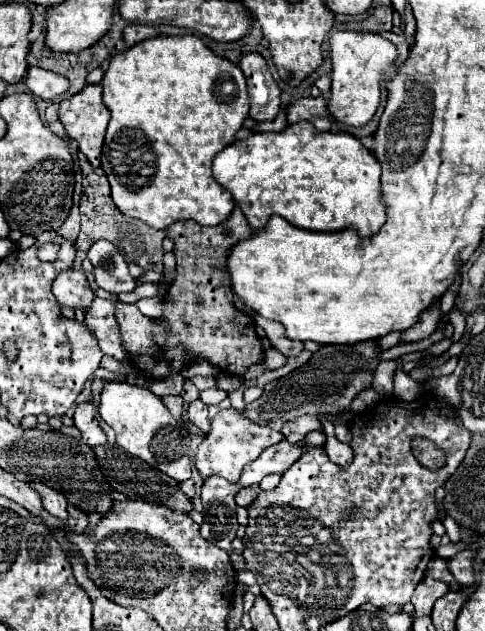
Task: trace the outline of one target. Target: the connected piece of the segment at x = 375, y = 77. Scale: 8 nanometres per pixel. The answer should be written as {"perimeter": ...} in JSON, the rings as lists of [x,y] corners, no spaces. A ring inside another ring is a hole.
{"perimeter":[[[337,31],[331,35],[331,97],[327,103],[329,113],[345,125],[365,125],[375,115],[381,101],[381,81],[393,67],[397,49],[391,41],[375,33]]]}

